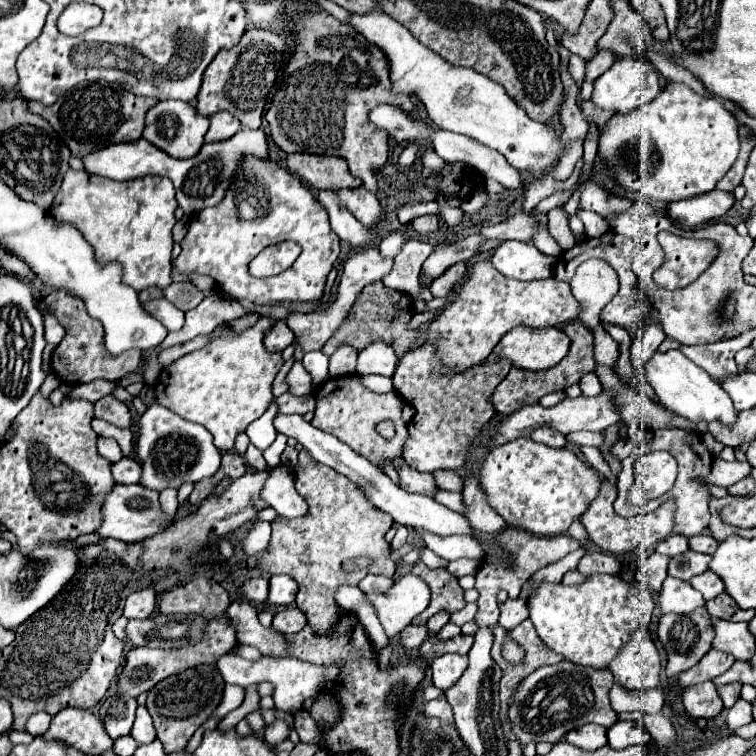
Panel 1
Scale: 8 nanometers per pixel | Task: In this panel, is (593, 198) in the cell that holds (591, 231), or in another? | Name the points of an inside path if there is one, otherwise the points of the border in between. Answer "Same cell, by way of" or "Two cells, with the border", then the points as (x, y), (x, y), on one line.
Two cells, with the border (580, 208), (588, 211), (593, 211), (594, 213), (598, 213), (598, 215), (601, 215), (604, 219), (606, 219), (608, 225), (610, 226)

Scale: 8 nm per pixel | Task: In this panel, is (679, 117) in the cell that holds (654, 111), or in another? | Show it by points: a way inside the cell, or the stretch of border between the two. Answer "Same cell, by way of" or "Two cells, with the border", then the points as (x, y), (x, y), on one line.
Same cell, by way of (661, 109)

